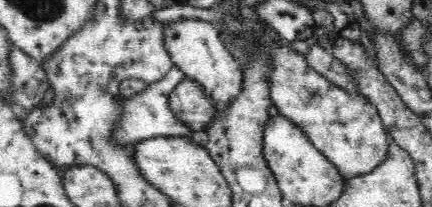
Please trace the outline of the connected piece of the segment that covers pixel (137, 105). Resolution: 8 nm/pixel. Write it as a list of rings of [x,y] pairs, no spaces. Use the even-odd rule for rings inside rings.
[[[173,66],[165,78],[161,78],[154,84],[145,87],[145,90],[139,92],[131,98],[122,99],[121,114],[118,120],[118,126],[114,128],[111,134],[112,141],[121,146],[132,147],[136,143],[156,137],[187,137],[191,139],[193,131],[185,126],[172,113],[170,105],[170,94],[175,90],[177,84],[183,80],[185,73],[178,67]]]

